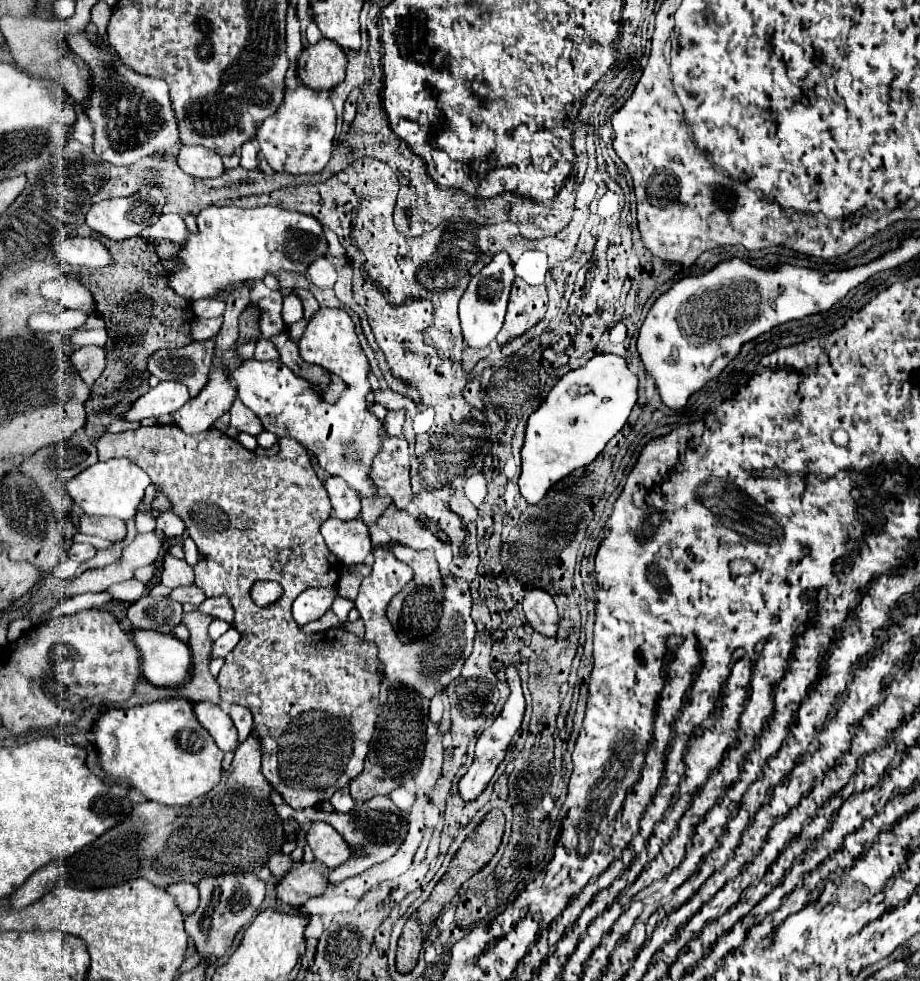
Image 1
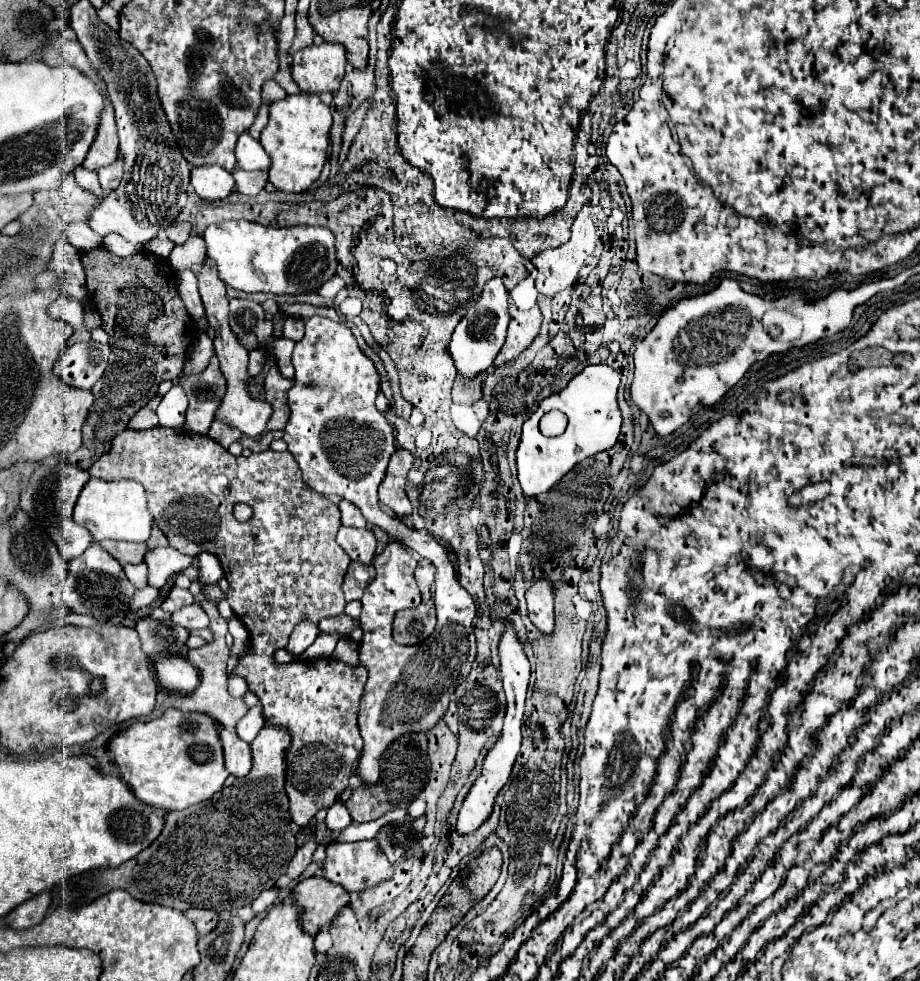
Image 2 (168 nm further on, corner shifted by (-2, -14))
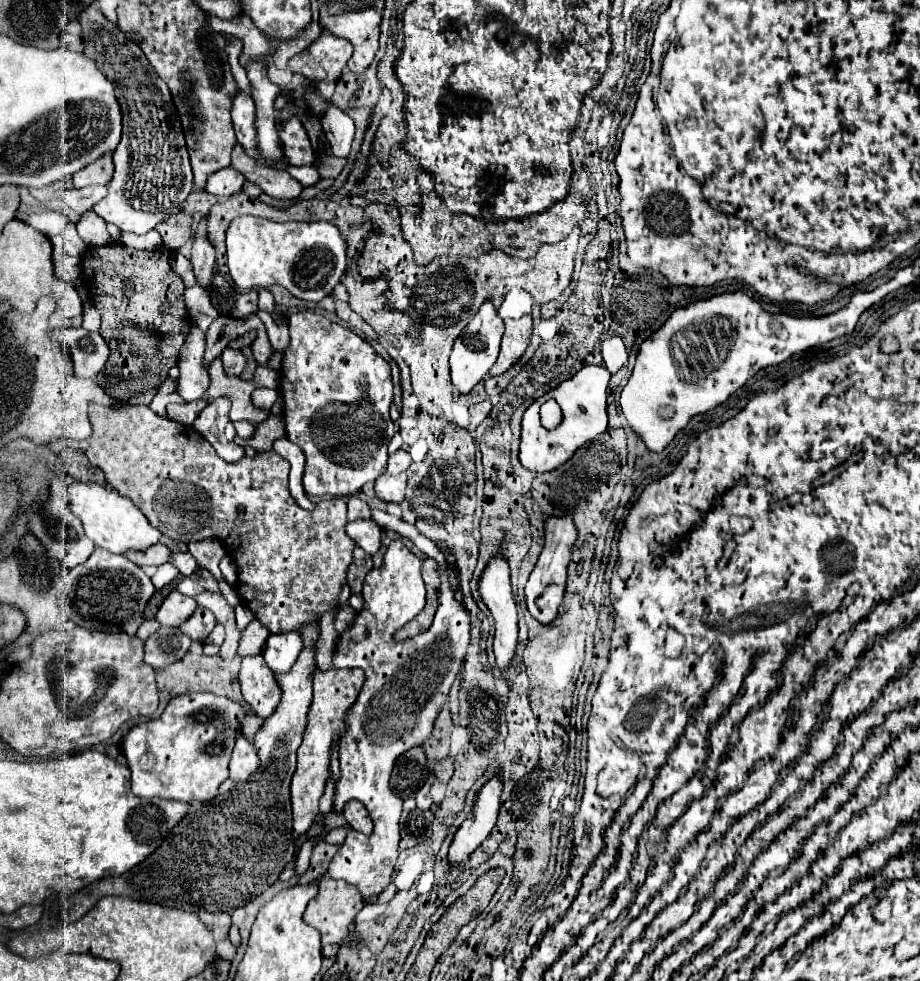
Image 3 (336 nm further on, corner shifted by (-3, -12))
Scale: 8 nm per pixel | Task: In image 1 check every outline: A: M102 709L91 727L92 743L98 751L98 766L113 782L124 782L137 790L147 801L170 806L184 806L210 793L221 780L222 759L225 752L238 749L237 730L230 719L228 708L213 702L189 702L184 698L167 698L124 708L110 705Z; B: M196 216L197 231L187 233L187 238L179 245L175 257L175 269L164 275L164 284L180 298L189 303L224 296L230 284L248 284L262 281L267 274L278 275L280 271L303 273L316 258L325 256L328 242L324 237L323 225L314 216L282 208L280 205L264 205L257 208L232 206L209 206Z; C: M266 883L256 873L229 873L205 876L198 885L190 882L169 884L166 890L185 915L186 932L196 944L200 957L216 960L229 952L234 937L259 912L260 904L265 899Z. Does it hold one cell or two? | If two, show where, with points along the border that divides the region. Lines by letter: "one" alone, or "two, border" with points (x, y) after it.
A: two, border (193, 703), (194, 717), (224, 752)
B: one
C: two, border (197, 885), (197, 906), (185, 915)

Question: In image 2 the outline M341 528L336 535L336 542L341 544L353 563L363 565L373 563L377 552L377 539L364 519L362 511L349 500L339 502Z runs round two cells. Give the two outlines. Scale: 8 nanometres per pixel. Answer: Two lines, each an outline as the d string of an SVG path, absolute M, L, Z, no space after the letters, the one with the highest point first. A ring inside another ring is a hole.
M342 499L341 502L339 502L339 509L341 512L341 526L354 528L369 527L368 521L364 519L360 508L357 508L357 506L349 500Z
M341 526L336 535L336 542L341 544L353 563L363 565L373 563L377 552L377 539L370 527L354 528Z

